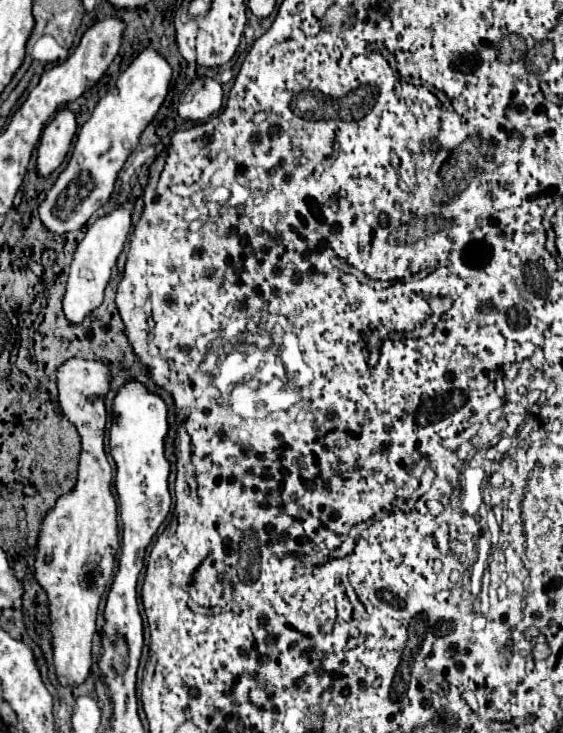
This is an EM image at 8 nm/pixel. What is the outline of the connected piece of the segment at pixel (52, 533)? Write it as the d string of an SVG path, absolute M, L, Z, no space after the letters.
M67 360L57 374L59 402L63 414L75 424L83 450L79 460L79 476L73 492L61 496L55 508L45 516L37 542L35 578L49 596L51 632L53 632L53 660L61 684L83 684L90 674L91 638L95 634L95 620L101 596L113 577L119 549L117 502L111 491L112 467L103 450L105 436L105 396L111 384L109 364L101 360Z

